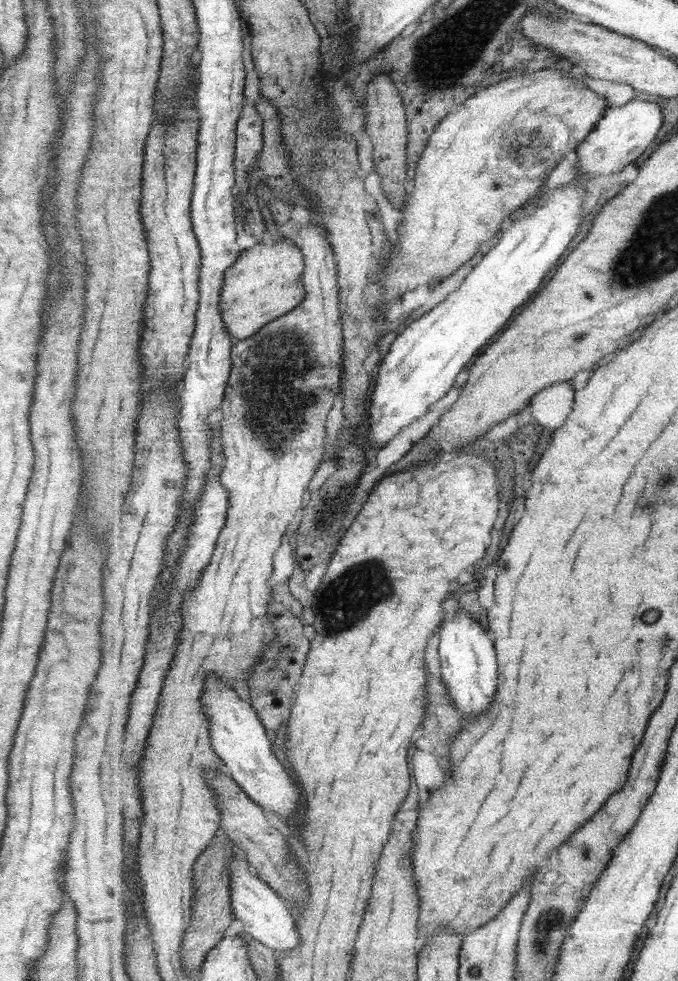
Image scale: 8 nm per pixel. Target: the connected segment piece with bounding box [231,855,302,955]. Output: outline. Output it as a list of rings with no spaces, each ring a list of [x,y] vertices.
[[[235,856],[231,860],[232,906],[236,920],[243,926],[243,932],[251,934],[254,940],[283,955],[293,953],[301,945],[301,935],[297,931],[295,906],[283,899],[268,883],[252,874],[252,867],[245,856]]]

